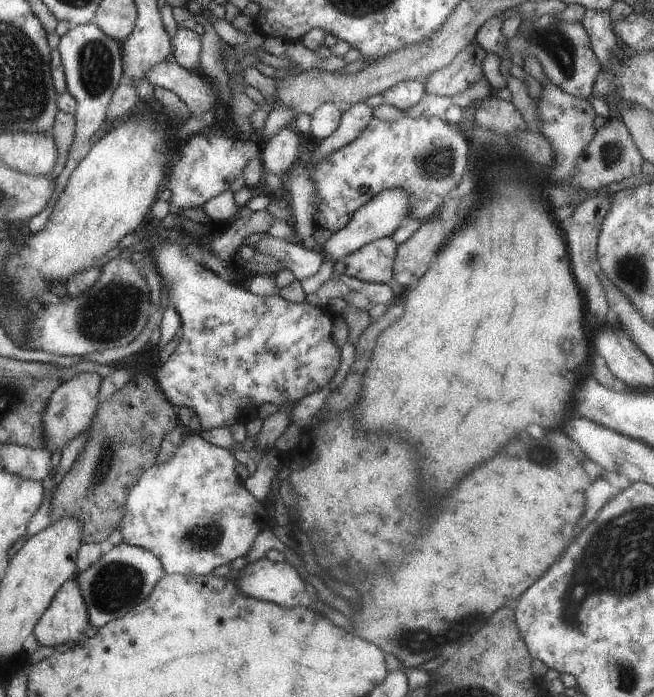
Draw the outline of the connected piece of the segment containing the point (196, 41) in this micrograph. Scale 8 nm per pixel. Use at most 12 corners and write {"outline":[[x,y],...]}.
{"outline":[[176,28],[171,38],[175,62],[193,70],[199,67],[200,36]]}

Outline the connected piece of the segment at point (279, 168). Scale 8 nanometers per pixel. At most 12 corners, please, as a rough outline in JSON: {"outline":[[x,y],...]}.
{"outline":[[285,125],[260,146],[264,172],[291,170],[299,138]]}

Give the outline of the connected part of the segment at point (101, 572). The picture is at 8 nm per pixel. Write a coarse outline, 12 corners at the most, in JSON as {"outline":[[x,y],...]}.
{"outline":[[119,543],[73,578],[88,626],[141,604],[165,573]]}

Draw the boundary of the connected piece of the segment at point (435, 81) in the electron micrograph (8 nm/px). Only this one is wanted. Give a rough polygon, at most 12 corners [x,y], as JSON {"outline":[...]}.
{"outline":[[469,41],[423,80],[424,91],[453,96],[484,76],[485,54]]}

